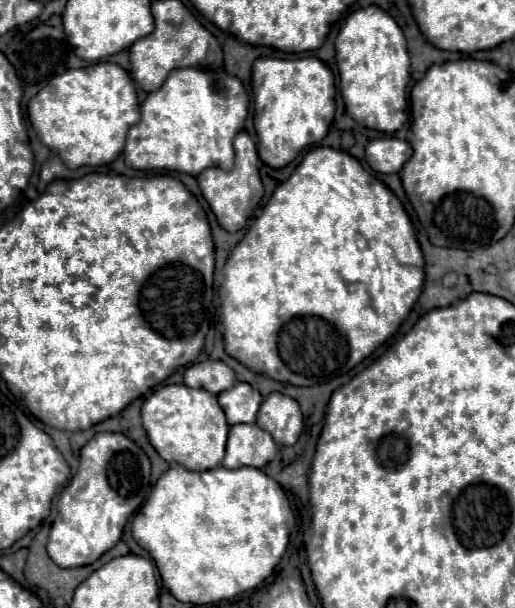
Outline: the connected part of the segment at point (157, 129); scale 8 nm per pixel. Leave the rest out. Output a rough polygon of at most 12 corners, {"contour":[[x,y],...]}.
{"contour":[[177,68],[141,106],[125,164],[233,168],[249,96]]}

